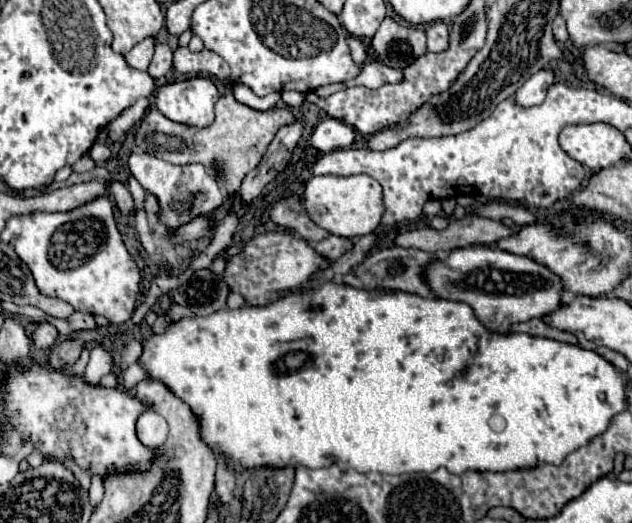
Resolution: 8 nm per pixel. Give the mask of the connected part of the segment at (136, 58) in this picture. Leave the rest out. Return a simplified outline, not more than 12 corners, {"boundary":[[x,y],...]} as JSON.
{"boundary":[[155,37],[143,39],[125,55],[133,69],[147,71]]}

